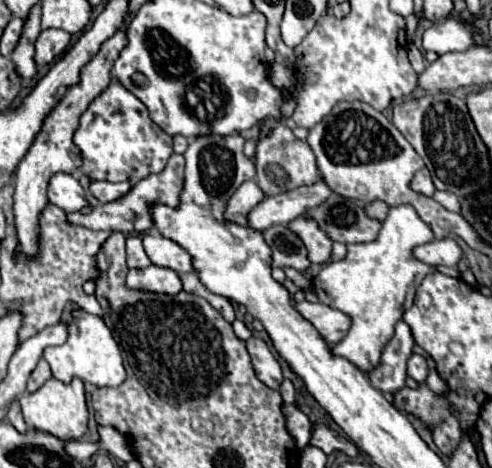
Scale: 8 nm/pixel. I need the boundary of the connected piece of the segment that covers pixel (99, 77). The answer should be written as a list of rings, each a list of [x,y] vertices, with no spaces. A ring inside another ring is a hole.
[[[124,27],[110,37],[108,41],[102,43],[98,55],[82,67],[80,71],[80,81],[76,85],[70,85],[70,89],[64,93],[64,97],[58,101],[58,105],[54,105],[54,109],[44,117],[42,129],[40,133],[34,137],[34,143],[30,145],[26,157],[20,161],[18,169],[16,169],[16,181],[14,181],[14,215],[16,215],[16,229],[18,229],[18,251],[24,251],[26,255],[36,255],[36,235],[38,235],[38,211],[48,203],[46,197],[46,187],[48,187],[48,179],[58,173],[58,171],[66,171],[66,173],[74,173],[80,167],[80,153],[76,149],[76,145],[72,143],[72,135],[78,127],[78,119],[80,115],[88,109],[88,105],[92,103],[94,97],[98,97],[102,93],[102,89],[108,87],[110,83],[110,71],[112,71],[112,63],[116,61],[120,49],[126,45],[126,37],[124,37]]]

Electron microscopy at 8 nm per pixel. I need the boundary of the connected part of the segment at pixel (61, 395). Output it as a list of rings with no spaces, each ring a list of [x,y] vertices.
[[[52,377],[38,391],[22,395],[20,407],[22,407],[22,415],[28,427],[48,431],[60,439],[78,439],[88,431],[88,409],[86,409],[86,397],[84,397],[84,383],[78,377],[74,377],[72,383],[62,383]]]

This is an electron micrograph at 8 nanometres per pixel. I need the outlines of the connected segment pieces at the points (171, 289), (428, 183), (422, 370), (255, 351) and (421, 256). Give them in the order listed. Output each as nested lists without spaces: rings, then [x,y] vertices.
[[[150,265],[146,269],[130,269],[126,283],[132,289],[166,293],[166,295],[176,295],[182,291],[182,281],[178,273],[158,265]]]
[[[426,167],[416,173],[416,179],[412,179],[410,187],[412,187],[416,193],[422,193],[422,195],[426,195],[426,197],[432,197],[434,191],[436,191],[434,185],[432,185],[432,179],[430,179],[430,173],[428,173]]]
[[[412,355],[408,359],[408,375],[418,381],[418,383],[424,383],[426,377],[428,377],[428,365],[426,365],[426,359],[422,355]]]
[[[250,337],[246,341],[246,345],[248,345],[248,353],[252,357],[252,365],[254,365],[258,379],[264,385],[268,385],[270,389],[278,389],[284,375],[282,375],[282,367],[278,363],[278,359],[272,355],[270,347],[258,337]]]
[[[446,237],[440,241],[430,241],[424,245],[418,245],[414,249],[414,259],[428,263],[428,265],[448,265],[448,267],[456,267],[458,261],[462,257],[462,249],[456,245],[454,239]]]

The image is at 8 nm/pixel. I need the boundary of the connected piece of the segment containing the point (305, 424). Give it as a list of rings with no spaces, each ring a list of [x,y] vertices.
[[[284,403],[282,411],[286,413],[286,429],[294,439],[310,439],[310,419],[296,409],[294,405]]]

